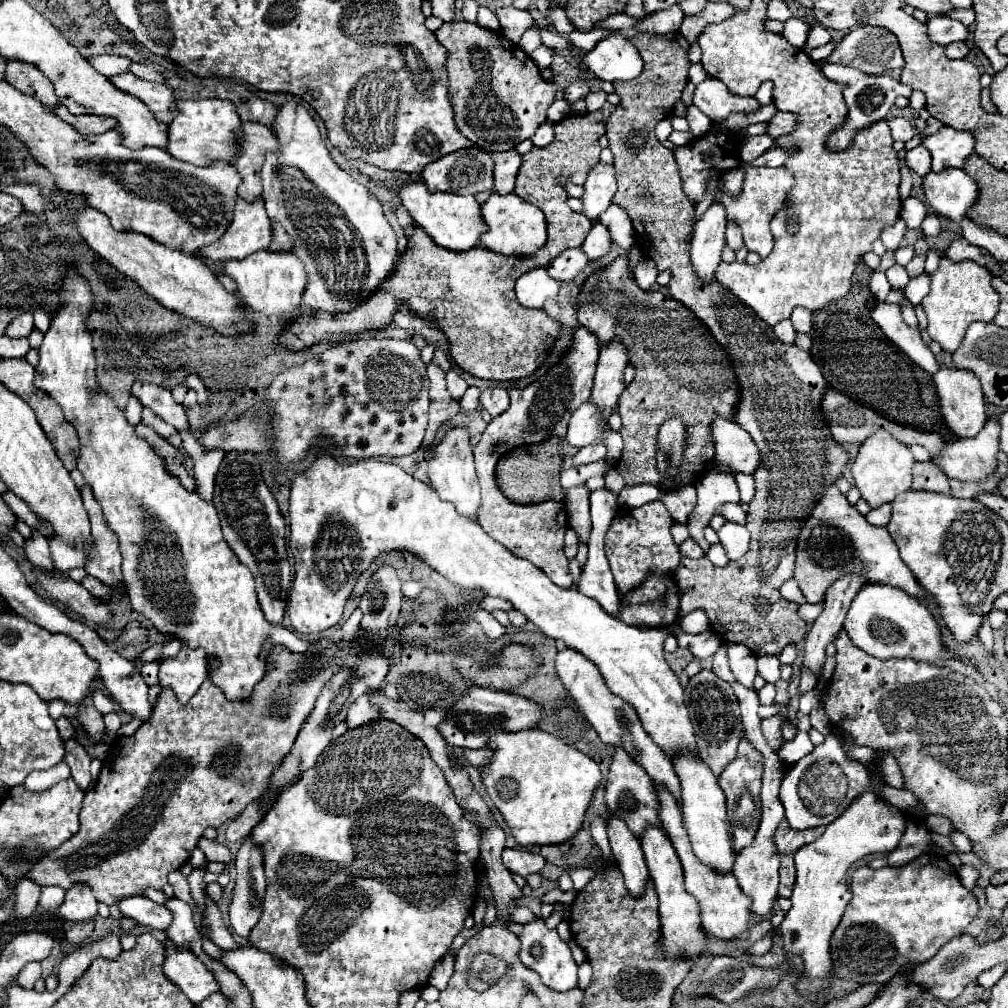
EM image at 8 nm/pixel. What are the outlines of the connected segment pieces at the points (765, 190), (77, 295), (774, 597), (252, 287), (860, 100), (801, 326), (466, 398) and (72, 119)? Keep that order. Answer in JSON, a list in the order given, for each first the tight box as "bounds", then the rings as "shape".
[{"bounds":[716,167,794,259],"shape":[[[754,167],[754,169],[746,171],[744,189],[742,189],[740,197],[730,197],[730,195],[726,195],[722,191],[716,193],[716,201],[724,203],[728,219],[736,221],[740,225],[740,229],[744,233],[744,245],[748,247],[748,251],[758,253],[762,259],[768,257],[772,247],[774,247],[774,245],[770,245],[770,239],[772,239],[772,235],[770,235],[770,219],[776,213],[776,207],[782,207],[792,183],[794,183],[794,177],[784,167],[778,167],[778,169]]]},{"bounds":[34,269,312,699],"shape":[[[70,269],[68,277],[62,281],[60,295],[66,299],[66,303],[54,313],[50,329],[44,335],[34,387],[46,391],[62,407],[66,419],[78,431],[78,471],[84,475],[86,485],[90,485],[96,501],[102,505],[108,527],[118,535],[128,599],[134,611],[150,619],[162,635],[172,635],[192,649],[202,647],[206,651],[208,679],[220,687],[226,699],[250,699],[254,685],[262,681],[268,669],[266,661],[262,659],[264,641],[270,641],[272,645],[284,645],[294,653],[308,651],[312,643],[300,639],[290,629],[266,623],[254,595],[254,577],[224,541],[214,505],[206,503],[196,491],[186,491],[182,483],[178,483],[178,479],[172,475],[166,475],[162,459],[158,459],[148,441],[136,435],[134,427],[126,421],[124,411],[120,411],[114,401],[100,389],[96,379],[92,335],[86,331],[86,319],[92,305],[88,281]]]},{"bounds":[606,33,848,655],"shape":[[[638,33],[630,39],[634,47],[640,51],[644,59],[644,71],[632,81],[614,83],[616,95],[620,95],[620,105],[614,109],[606,123],[606,137],[610,141],[610,149],[614,155],[614,167],[616,167],[616,179],[618,179],[618,191],[612,197],[612,203],[622,207],[628,217],[632,219],[634,231],[636,231],[636,245],[642,251],[644,257],[652,259],[656,263],[658,273],[670,271],[672,279],[668,283],[670,297],[684,303],[698,319],[702,319],[712,335],[726,347],[736,375],[740,379],[742,387],[742,399],[740,407],[736,409],[736,419],[742,423],[742,427],[752,435],[754,443],[760,449],[762,461],[758,471],[754,471],[756,479],[756,493],[750,501],[748,509],[748,531],[752,535],[750,549],[744,557],[738,561],[728,563],[726,567],[714,567],[708,557],[702,559],[688,559],[684,557],[678,571],[674,573],[674,581],[678,583],[680,593],[680,617],[694,609],[702,609],[712,625],[712,631],[716,631],[724,641],[730,643],[742,643],[750,647],[756,655],[780,655],[782,649],[790,643],[800,643],[806,633],[808,625],[804,619],[798,617],[798,605],[784,599],[780,595],[782,583],[792,579],[794,573],[794,559],[796,559],[796,537],[798,529],[806,521],[806,513],[814,509],[814,503],[824,495],[826,487],[832,485],[840,475],[848,461],[846,451],[842,445],[834,443],[830,429],[826,427],[820,411],[822,391],[826,387],[826,381],[822,377],[820,367],[814,363],[808,351],[802,351],[796,345],[784,345],[770,325],[766,325],[750,307],[746,307],[740,299],[734,299],[730,291],[726,291],[716,279],[704,281],[694,273],[694,267],[690,263],[690,251],[688,241],[692,237],[692,223],[694,223],[694,207],[696,203],[684,193],[680,171],[674,159],[674,153],[668,151],[654,135],[654,127],[658,121],[672,115],[674,103],[680,99],[682,89],[688,83],[688,49],[690,43],[680,33],[668,33],[668,35],[650,35],[650,33]]]},{"bounds":[218,251,306,317],"shape":[[[258,251],[256,255],[246,257],[244,261],[218,263],[226,275],[238,283],[238,299],[264,315],[286,317],[302,307],[302,295],[306,289],[306,267],[296,255],[274,255],[270,251]]]},{"bounds":[822,63,912,151],"shape":[[[824,63],[822,65],[822,71],[824,75],[828,75],[828,79],[838,79],[840,83],[846,83],[846,91],[844,91],[844,99],[850,107],[850,115],[846,119],[846,123],[840,127],[840,131],[836,131],[828,143],[830,149],[834,151],[842,151],[850,145],[850,139],[854,139],[854,135],[866,127],[866,123],[874,123],[878,119],[884,119],[890,111],[890,107],[894,105],[894,99],[904,95],[904,97],[910,97],[912,93],[912,87],[910,85],[904,85],[888,75],[868,75],[868,73],[862,73],[858,69],[852,69],[852,67],[842,67],[842,65],[834,65],[834,63]]]},{"bounds":[790,307,812,335],"shape":[[[796,307],[792,317],[790,317],[794,331],[796,333],[804,333],[804,335],[812,335],[812,313],[806,311],[804,307]]]},{"bounds":[460,387,480,415],"shape":[[[468,387],[468,389],[466,389],[466,393],[464,393],[462,399],[460,399],[460,407],[462,407],[462,411],[464,411],[466,415],[474,413],[474,411],[480,407],[478,397],[480,397],[480,389],[478,389],[478,387]]]},{"bounds":[54,105,114,135],"shape":[[[58,105],[54,109],[54,115],[60,117],[64,123],[68,123],[70,127],[74,127],[78,133],[82,135],[100,135],[108,129],[114,129],[114,119],[102,119],[102,117],[94,117],[94,115],[70,115],[66,111],[66,107]]]}]

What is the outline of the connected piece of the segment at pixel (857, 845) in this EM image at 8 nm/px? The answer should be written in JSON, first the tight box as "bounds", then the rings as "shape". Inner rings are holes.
{"bounds":[780,791,906,995],"shape":[[[862,791],[852,805],[834,819],[824,835],[816,839],[810,845],[804,845],[796,851],[796,883],[792,891],[792,909],[786,913],[780,929],[782,943],[784,943],[784,959],[790,961],[792,957],[800,955],[804,959],[804,971],[800,973],[798,991],[802,995],[816,993],[828,987],[830,983],[830,937],[834,929],[838,927],[842,913],[850,901],[850,889],[846,885],[846,871],[850,865],[864,855],[870,853],[890,853],[896,849],[898,841],[904,835],[906,817],[896,807],[886,803],[884,797],[880,797],[874,791]]]}

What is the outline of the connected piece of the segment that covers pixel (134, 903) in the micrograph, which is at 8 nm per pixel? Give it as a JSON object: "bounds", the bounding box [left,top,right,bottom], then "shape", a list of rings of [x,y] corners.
{"bounds":[118,895,170,929],"shape":[[[130,895],[130,897],[124,897],[118,905],[120,913],[124,917],[130,917],[134,919],[138,925],[144,925],[144,927],[152,927],[152,929],[166,929],[170,925],[170,911],[164,909],[164,905],[158,905],[150,899],[146,899],[144,895]]]}

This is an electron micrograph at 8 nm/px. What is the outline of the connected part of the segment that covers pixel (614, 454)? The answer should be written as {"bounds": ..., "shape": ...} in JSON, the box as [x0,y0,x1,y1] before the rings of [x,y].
{"bounds":[566,403,622,465],"shape":[[[584,403],[582,407],[578,407],[578,411],[574,411],[568,423],[566,441],[578,449],[590,443],[606,443],[610,465],[614,465],[622,453],[622,435],[616,431],[606,431],[598,425],[598,407],[594,407],[592,403]]]}

